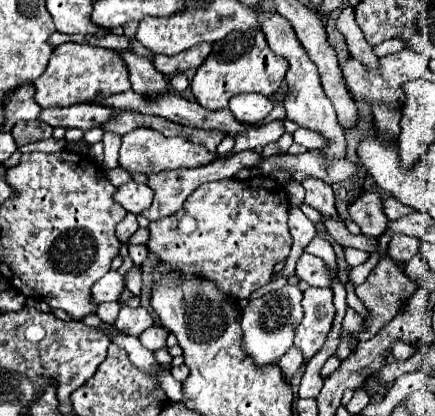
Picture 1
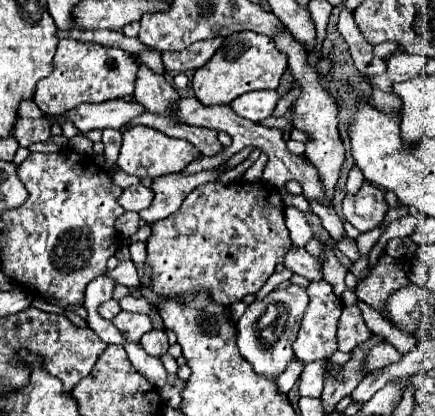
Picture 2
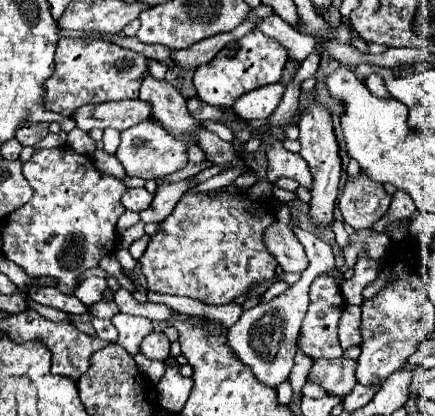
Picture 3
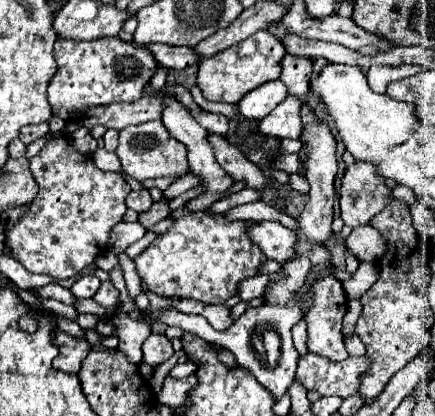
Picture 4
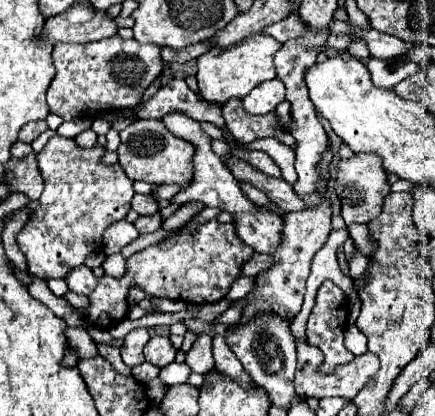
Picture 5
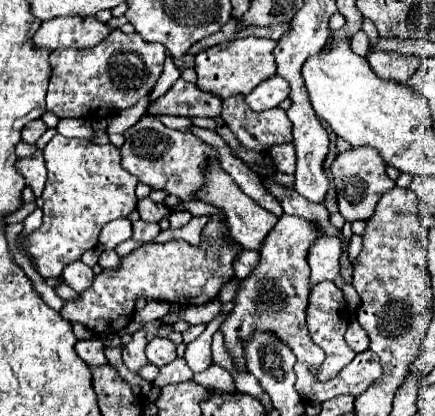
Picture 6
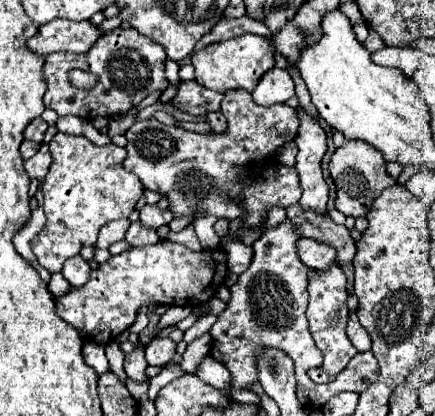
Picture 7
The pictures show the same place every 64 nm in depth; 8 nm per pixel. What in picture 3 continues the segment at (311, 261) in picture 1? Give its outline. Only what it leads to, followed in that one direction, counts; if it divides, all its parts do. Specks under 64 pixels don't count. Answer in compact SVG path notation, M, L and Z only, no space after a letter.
M286 206L280 208L280 220L276 220L276 224L270 224L264 230L264 244L284 272L302 272L308 266L308 258L304 256L302 244L288 228Z

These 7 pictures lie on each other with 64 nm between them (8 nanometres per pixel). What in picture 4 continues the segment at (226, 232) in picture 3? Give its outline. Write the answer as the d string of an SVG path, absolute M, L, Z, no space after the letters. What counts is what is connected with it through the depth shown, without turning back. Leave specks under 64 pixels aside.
M178 208L172 216L176 224L134 258L140 280L158 296L224 304L236 294L238 282L254 276L260 262L266 258L260 248L244 236L248 222L226 222L222 214L208 214L206 210L188 212L186 208Z

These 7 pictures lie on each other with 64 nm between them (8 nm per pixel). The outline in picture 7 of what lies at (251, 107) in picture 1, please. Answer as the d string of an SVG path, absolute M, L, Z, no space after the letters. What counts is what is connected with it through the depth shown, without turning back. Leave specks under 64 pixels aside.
M272 68L260 78L256 88L252 90L252 100L260 106L272 106L290 100L294 94L294 80L288 70Z

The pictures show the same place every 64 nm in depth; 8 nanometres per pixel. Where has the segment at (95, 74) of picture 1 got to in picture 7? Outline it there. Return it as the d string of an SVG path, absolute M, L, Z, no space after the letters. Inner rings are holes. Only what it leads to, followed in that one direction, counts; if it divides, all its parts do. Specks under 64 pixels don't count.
M116 28L108 34L102 34L96 44L84 52L84 54L52 54L44 62L44 78L48 84L44 104L46 108L52 108L58 112L58 116L74 114L80 118L92 120L94 116L116 116L128 112L132 106L140 104L146 96L152 92L164 92L170 82L164 76L164 62L166 52L160 48L160 44L154 44L134 28ZM68 70L86 70L98 76L96 88L90 92L78 90L68 80Z

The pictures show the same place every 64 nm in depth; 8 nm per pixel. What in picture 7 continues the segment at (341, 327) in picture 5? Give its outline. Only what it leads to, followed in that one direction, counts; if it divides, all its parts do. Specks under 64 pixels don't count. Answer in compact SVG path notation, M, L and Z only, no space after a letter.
M332 264L326 270L308 270L308 294L310 294L310 302L308 302L306 318L310 322L310 334L324 356L322 366L310 368L308 376L316 384L324 384L324 382L332 382L336 378L336 374L358 354L358 350L352 346L350 338L346 336L348 292L346 292L346 276L344 276L342 268L338 264Z

